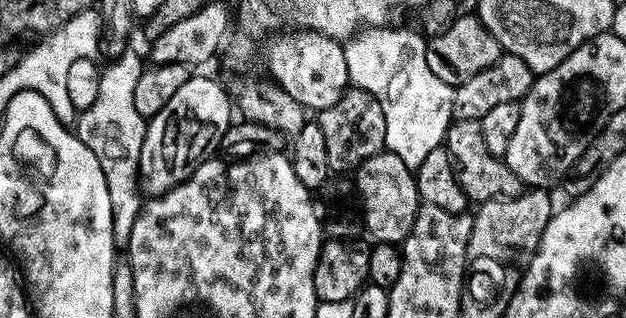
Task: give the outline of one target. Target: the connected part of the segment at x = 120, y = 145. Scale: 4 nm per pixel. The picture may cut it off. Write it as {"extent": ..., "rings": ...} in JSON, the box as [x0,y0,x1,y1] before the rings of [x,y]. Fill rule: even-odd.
{"extent":[76,52,147,248],"rings":[[[123,52],[113,59],[110,67],[99,73],[100,92],[87,110],[77,115],[76,133],[80,141],[88,144],[100,160],[100,172],[108,184],[108,197],[112,200],[112,224],[114,225],[114,245],[126,248],[130,245],[132,224],[136,224],[138,214],[144,205],[140,193],[140,152],[144,148],[147,119],[136,112],[136,84],[140,81],[144,69],[142,58],[138,54]]]}

